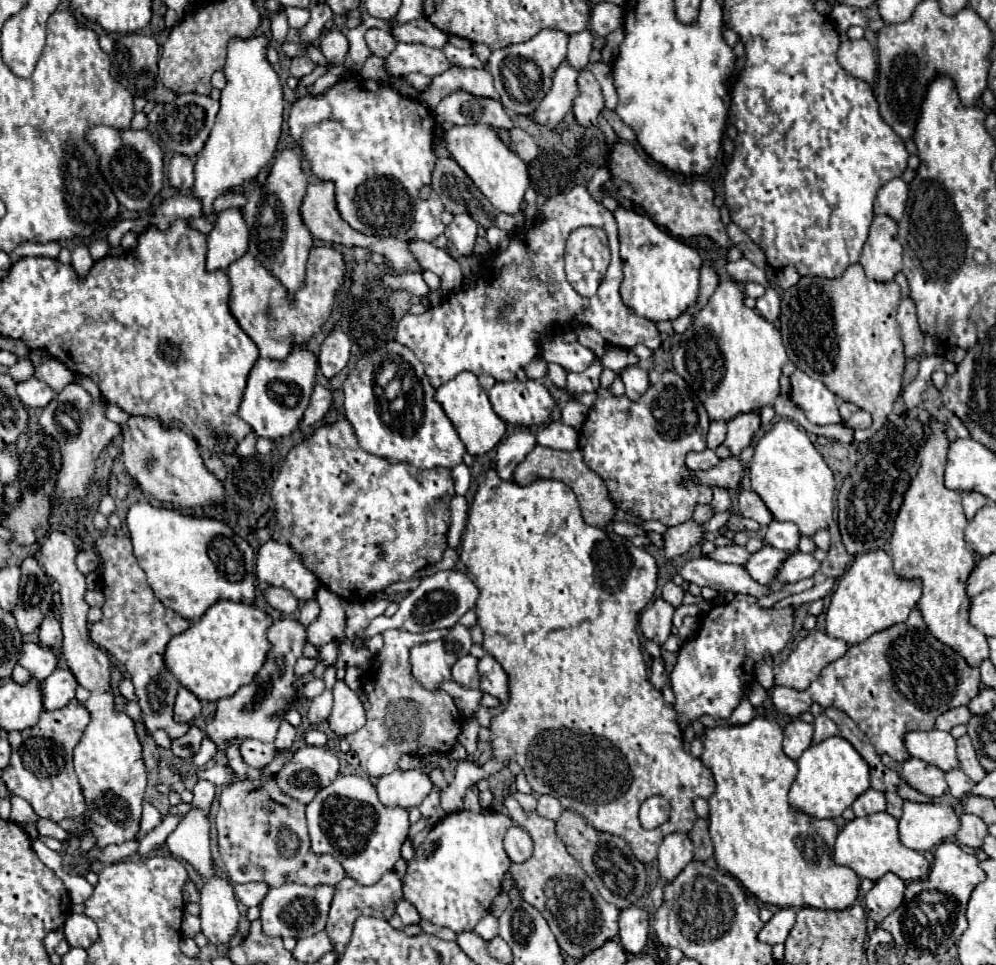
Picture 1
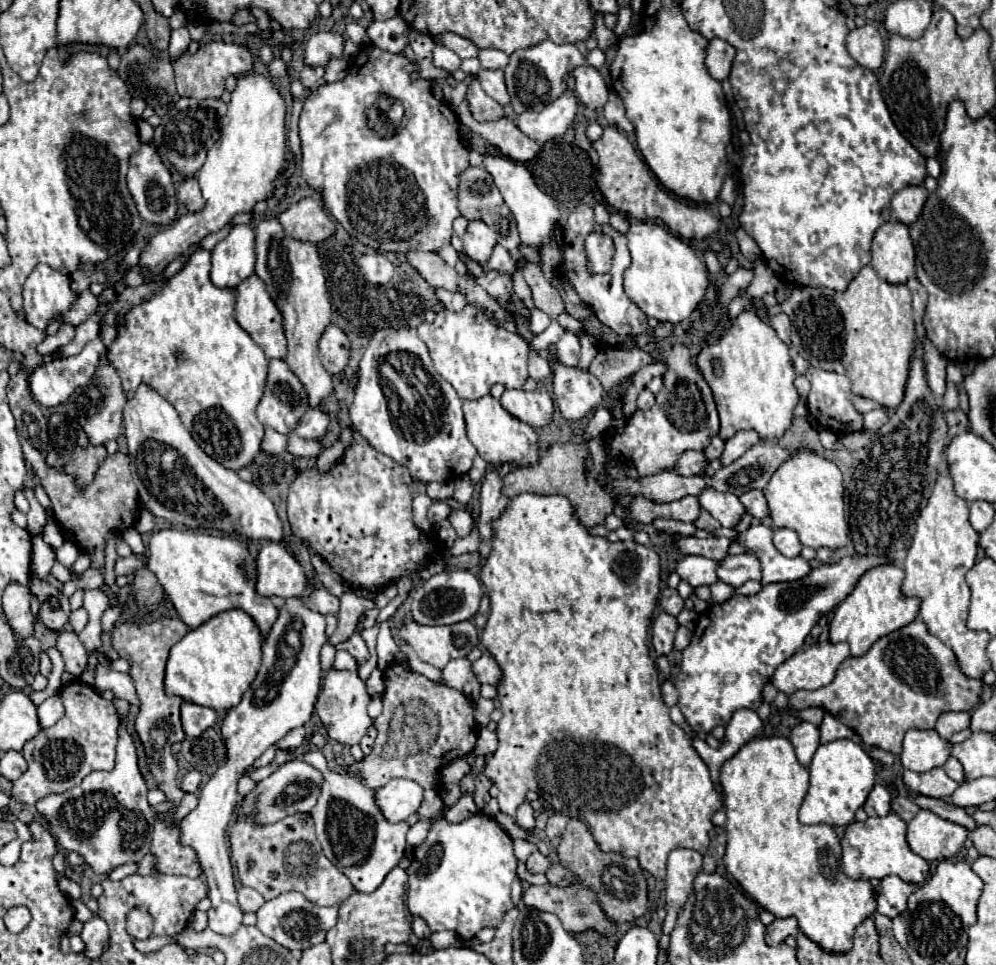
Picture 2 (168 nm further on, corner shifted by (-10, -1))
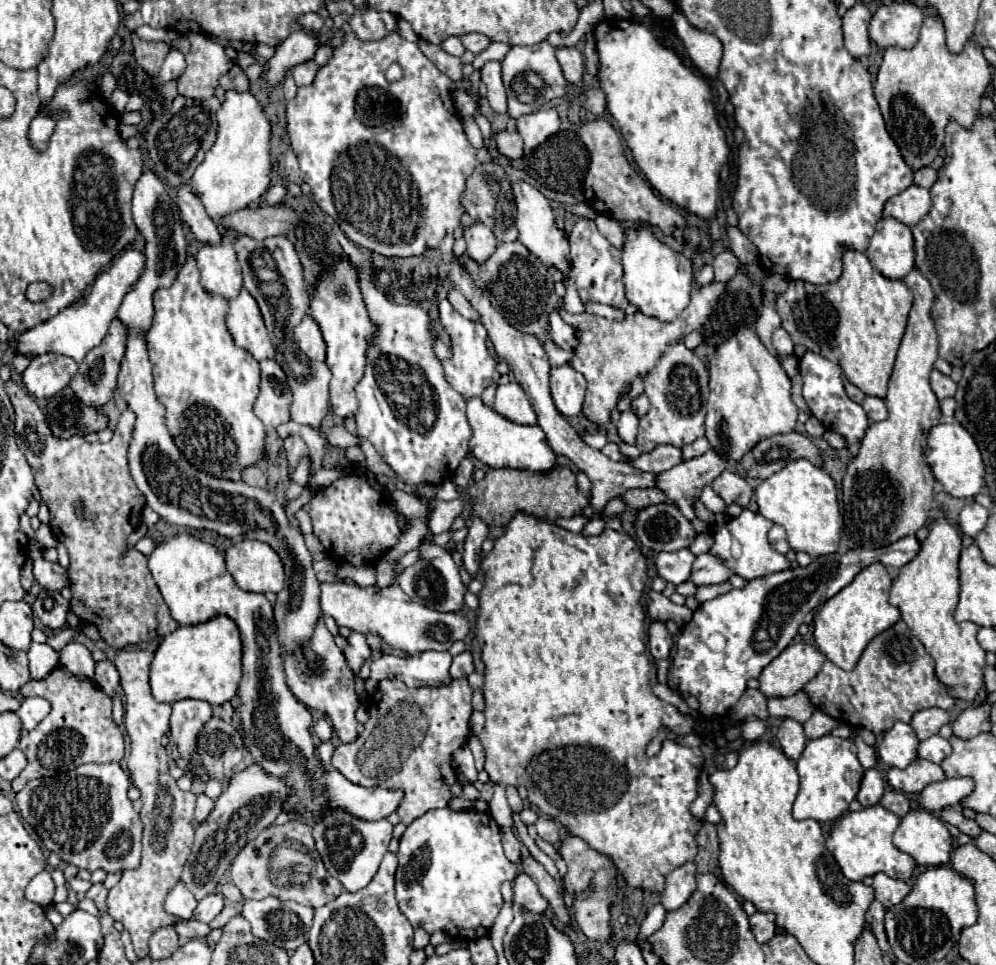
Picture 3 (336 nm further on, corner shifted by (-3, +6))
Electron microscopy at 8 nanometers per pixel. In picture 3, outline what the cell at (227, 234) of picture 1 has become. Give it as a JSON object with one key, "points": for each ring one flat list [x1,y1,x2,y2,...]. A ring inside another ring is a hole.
{"points":[[222,231,218,245,204,243,196,255,198,269,202,275,202,285,206,291,232,299,242,289,242,267,234,249,236,235,232,231]]}

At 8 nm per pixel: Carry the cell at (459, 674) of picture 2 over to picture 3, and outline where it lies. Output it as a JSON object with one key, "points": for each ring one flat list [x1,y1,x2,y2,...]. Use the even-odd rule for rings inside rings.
{"points":[[426,651,418,657,398,657,382,655,372,663,370,679,382,681,384,678,402,679,408,687,438,687,448,685,452,655,448,651]]}

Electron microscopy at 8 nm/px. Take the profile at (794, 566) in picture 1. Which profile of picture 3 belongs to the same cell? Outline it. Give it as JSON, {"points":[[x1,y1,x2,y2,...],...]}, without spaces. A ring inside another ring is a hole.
{"points":[[744,509,740,513,740,517,730,519,720,531,714,531,714,545,712,545,710,553,722,557,728,563,728,567,736,575,744,577,746,581,756,579,756,577,764,577,764,575,770,575,770,573,776,573,776,571,784,571,784,569,790,567,788,557,778,553,776,549,772,549,768,539,766,539,768,529,772,525,774,523,766,517,762,517,760,513,752,513,752,511]]}

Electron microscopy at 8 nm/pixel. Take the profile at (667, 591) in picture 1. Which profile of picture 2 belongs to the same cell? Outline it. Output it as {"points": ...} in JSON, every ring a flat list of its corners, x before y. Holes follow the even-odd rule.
{"points":[[665,588,661,592,661,600,659,600,663,612,671,614,671,616,677,616,681,610,683,610,683,598,677,594,677,590,673,588]]}

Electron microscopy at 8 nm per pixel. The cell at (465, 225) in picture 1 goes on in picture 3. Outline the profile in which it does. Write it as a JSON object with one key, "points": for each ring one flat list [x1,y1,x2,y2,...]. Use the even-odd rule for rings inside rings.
{"points":[[478,221,464,229,464,239,468,245,466,255,472,257,476,263,484,263,484,259,488,259,488,255,492,255,492,251,496,251,494,233]]}

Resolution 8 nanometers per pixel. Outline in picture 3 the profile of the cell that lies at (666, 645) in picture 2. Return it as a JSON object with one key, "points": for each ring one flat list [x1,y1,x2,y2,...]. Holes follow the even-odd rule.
{"points":[[652,621,648,629,648,649,654,659,668,659,672,647,672,635,664,621]]}

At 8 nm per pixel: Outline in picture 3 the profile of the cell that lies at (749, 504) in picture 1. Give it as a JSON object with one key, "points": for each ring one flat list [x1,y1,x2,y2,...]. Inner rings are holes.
{"points":[[724,471,720,477,712,481,712,487,718,491,718,495,728,503,736,503,740,507,748,507,754,489,746,479,740,479,738,475,732,475,730,471]]}

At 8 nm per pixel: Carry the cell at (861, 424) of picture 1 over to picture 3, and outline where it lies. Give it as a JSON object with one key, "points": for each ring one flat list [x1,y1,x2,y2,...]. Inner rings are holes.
{"points":[[866,397,864,403,862,403,868,419,874,423,874,421,884,421,888,417,888,411,886,411,886,405,882,399,878,397]]}

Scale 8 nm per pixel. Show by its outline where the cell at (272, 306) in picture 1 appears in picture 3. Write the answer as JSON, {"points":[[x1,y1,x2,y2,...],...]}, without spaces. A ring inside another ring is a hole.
{"points":[[244,287,238,297,230,299,226,325,236,339,236,345,244,347,254,359,274,359,274,347,270,343,260,307]]}

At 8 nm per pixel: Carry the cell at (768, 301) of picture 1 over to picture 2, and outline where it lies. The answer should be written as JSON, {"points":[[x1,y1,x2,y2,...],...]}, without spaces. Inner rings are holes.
{"points":[[777,314,777,316,773,316,769,324,773,326,773,330,777,332,777,336,779,336,779,338,781,338,783,342,791,344,790,340,791,321,789,318,787,318,787,314]]}

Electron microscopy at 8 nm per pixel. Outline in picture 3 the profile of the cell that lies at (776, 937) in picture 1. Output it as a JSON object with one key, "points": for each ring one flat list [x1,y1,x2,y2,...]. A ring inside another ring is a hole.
{"points":[[754,913,750,917,752,933,758,943,768,943,776,935,776,915,772,913]]}

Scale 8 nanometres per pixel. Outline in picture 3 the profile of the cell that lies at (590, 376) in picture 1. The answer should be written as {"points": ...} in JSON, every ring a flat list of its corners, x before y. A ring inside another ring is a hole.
{"points":[[552,367,550,369,550,391,556,409,564,417,574,417,582,413,584,395,586,395,586,379,578,371,568,367]]}

